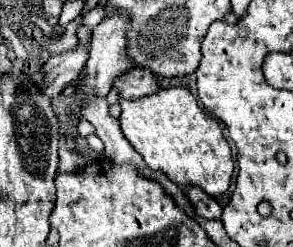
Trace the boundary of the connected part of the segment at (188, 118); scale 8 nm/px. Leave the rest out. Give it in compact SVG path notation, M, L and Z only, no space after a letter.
M161 88L157 94L143 96L139 100L119 100L123 112L119 118L121 130L129 144L143 156L145 164L153 172L163 172L177 186L199 186L209 196L219 196L227 192L233 176L233 156L231 148L223 136L219 122L209 116L195 100L195 96L187 88Z

